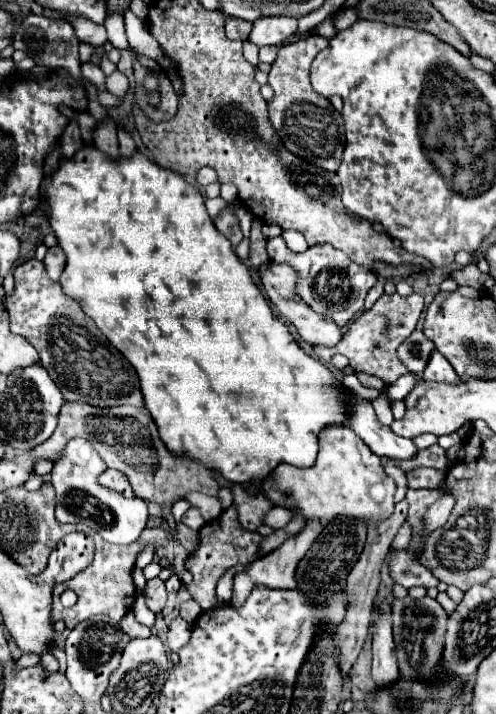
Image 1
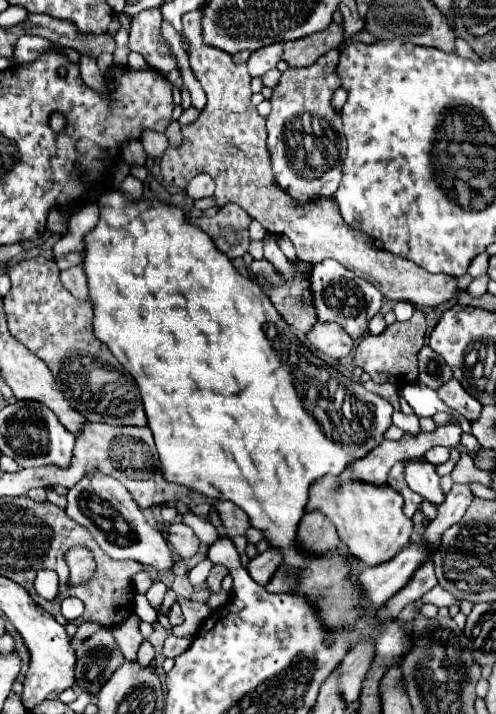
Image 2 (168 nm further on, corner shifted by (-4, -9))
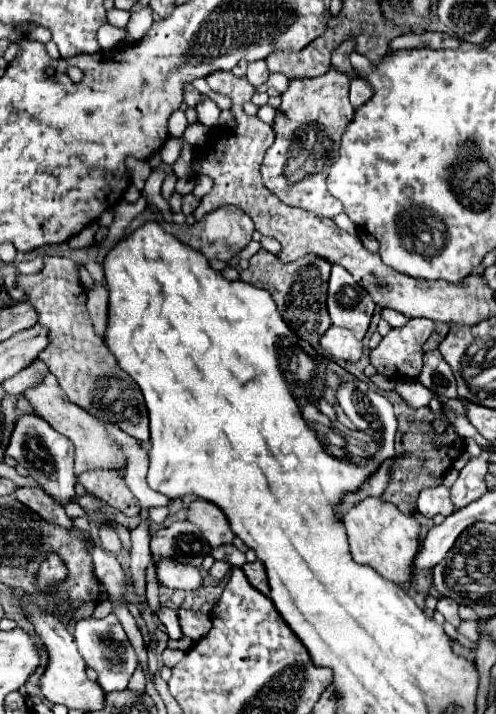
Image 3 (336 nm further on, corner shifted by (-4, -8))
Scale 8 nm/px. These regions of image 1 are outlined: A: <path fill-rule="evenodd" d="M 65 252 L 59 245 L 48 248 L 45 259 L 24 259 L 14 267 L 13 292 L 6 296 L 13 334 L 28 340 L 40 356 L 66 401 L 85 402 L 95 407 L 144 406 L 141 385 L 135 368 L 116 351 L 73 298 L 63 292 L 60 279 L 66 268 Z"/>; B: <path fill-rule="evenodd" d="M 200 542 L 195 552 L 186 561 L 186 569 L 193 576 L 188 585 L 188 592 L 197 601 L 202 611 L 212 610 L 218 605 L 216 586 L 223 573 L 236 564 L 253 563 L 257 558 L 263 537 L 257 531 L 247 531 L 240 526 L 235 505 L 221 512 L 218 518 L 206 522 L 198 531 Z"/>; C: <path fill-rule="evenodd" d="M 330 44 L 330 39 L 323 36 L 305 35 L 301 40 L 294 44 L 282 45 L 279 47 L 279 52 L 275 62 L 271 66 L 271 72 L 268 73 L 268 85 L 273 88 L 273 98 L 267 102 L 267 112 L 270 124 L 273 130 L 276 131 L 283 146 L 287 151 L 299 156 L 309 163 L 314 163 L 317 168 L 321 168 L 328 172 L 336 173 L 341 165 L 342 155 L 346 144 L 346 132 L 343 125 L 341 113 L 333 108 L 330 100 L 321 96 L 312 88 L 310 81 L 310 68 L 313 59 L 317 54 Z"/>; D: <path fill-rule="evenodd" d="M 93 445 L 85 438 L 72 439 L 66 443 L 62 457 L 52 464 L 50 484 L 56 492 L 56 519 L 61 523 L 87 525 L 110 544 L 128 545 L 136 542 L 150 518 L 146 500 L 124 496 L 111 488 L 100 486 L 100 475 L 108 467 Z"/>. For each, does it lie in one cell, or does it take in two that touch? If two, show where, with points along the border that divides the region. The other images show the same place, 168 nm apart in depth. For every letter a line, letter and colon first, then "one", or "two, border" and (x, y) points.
A: two, border (42, 261), (45, 272), (53, 280), (59, 281)
B: one
C: one
D: one

